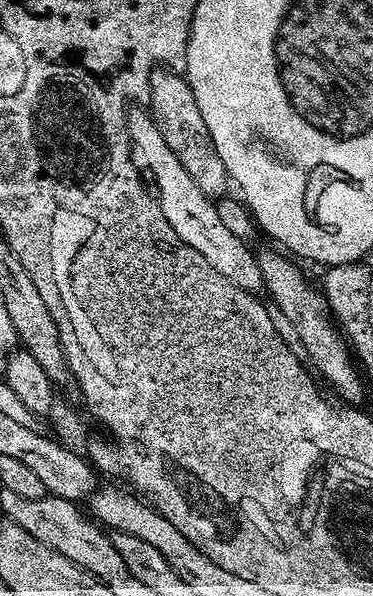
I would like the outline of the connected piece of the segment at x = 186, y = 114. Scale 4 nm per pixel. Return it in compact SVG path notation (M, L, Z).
M166 66L154 68L147 80L145 100L152 118L155 119L157 130L161 130L161 138L165 138L169 150L177 154L177 162L185 166L189 178L193 178L193 182L205 195L222 197L226 193L223 191L229 188L225 162L221 162L221 154L217 154L217 146L213 146L213 134L209 134L209 126L205 126L201 110L197 110L197 98L193 98L193 90L186 79Z

